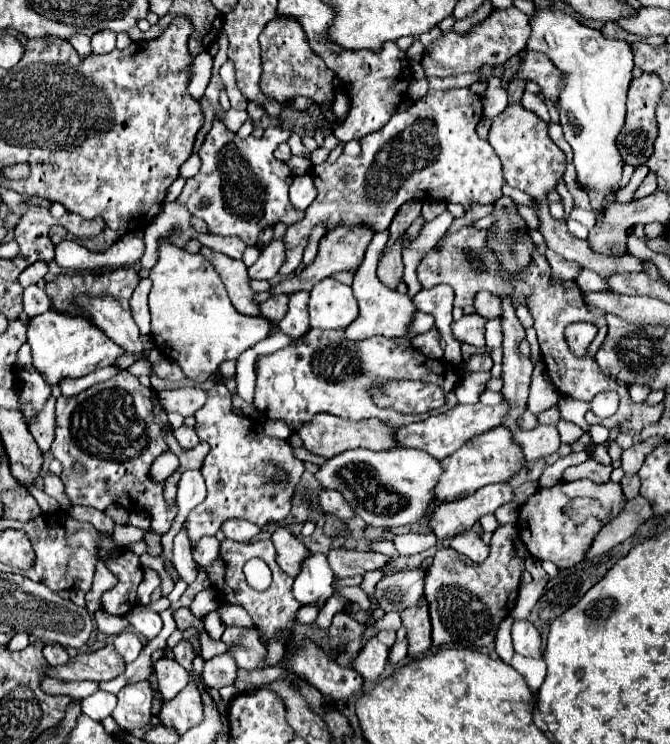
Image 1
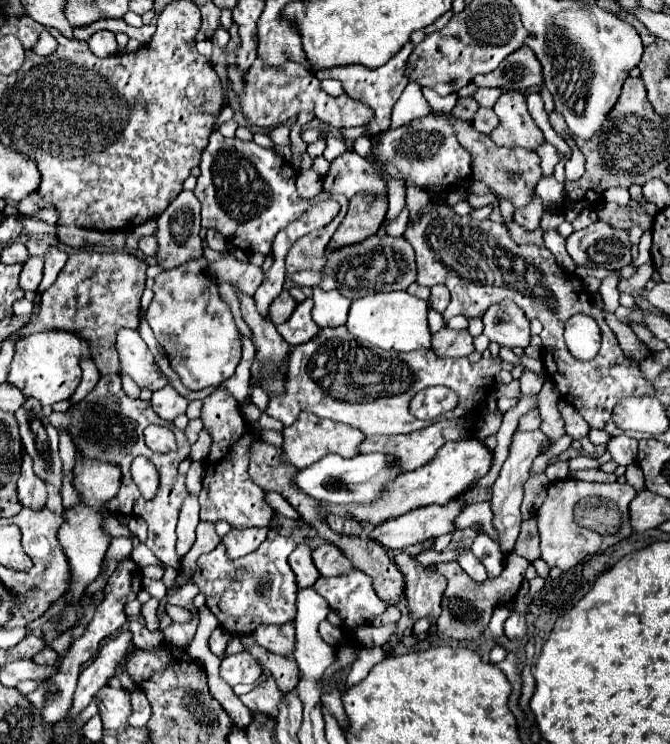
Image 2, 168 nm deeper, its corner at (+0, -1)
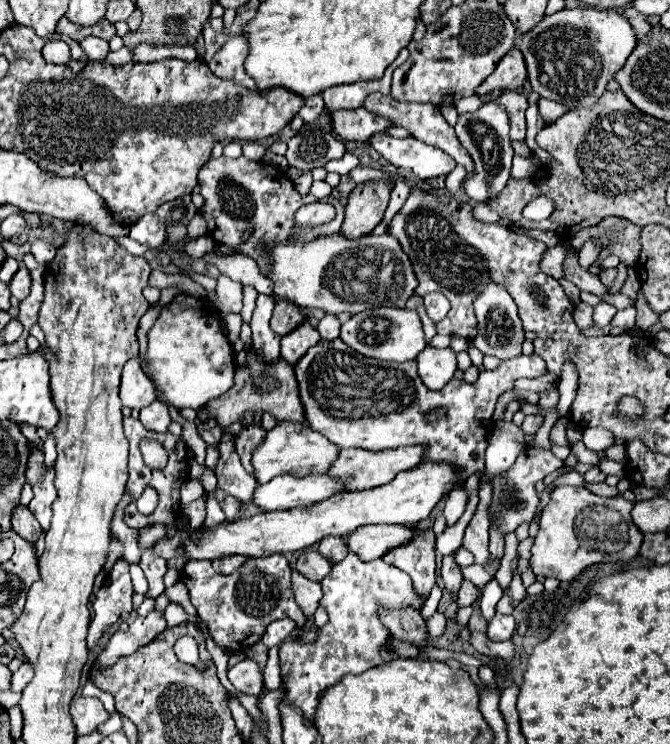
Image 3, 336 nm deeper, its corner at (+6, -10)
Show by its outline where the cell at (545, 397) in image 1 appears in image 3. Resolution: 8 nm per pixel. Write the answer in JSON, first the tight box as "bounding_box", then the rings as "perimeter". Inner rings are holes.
{"bounding_box":[443,488,467,526],"perimeter":[[[465,488],[451,490],[447,494],[447,502],[445,502],[445,510],[443,510],[447,526],[453,526],[461,518],[461,514],[465,512],[465,504],[467,504],[467,492],[465,492]]]}

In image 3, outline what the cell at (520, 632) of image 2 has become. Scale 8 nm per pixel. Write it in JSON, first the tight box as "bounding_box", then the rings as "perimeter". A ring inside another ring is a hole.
{"bounding_box":[487,614,515,640],"perimeter":[[[495,614],[489,624],[487,624],[487,638],[489,640],[509,640],[515,632],[515,620],[513,616],[503,616],[503,614]]]}

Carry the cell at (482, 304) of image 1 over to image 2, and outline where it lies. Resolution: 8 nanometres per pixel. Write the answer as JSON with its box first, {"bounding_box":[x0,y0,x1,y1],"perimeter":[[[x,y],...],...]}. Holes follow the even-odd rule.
{"bounding_box":[483,301,531,347],"perimeter":[[[501,301],[491,305],[483,315],[485,335],[505,347],[527,347],[531,341],[529,319],[513,301]]]}

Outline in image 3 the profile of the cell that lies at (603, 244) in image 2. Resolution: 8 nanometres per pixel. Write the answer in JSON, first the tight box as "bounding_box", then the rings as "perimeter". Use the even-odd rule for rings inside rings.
{"bounding_box":[541,246,567,278],"perimeter":[[[563,246],[547,248],[541,258],[541,272],[549,274],[551,278],[563,278],[563,260],[567,256],[567,250]]]}

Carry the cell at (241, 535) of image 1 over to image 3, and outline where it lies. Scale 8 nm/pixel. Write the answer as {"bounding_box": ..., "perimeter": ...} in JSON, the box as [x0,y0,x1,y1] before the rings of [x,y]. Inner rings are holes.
{"bounding_box":[213,556,247,574],"perimeter":[[[227,556],[227,558],[215,560],[215,562],[213,562],[213,568],[215,568],[219,574],[233,574],[245,560],[247,560],[245,556]]]}

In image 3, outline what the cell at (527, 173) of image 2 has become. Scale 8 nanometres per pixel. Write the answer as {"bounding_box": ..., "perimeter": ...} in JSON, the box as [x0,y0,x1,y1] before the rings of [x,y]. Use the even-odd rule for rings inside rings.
{"bounding_box":[363,94,473,174],"perimeter":[[[369,94],[369,98],[365,98],[363,102],[363,108],[367,108],[369,112],[373,114],[379,114],[379,116],[385,116],[389,120],[393,120],[397,126],[403,126],[407,128],[415,138],[419,138],[421,142],[429,144],[429,146],[437,146],[441,148],[443,152],[447,152],[449,156],[455,158],[457,164],[465,166],[465,170],[471,174],[473,172],[473,160],[469,158],[467,150],[461,146],[461,142],[457,140],[455,136],[455,130],[445,122],[445,118],[441,116],[439,108],[433,106],[433,104],[403,104],[403,102],[397,102],[393,100],[391,96],[383,96],[383,94]]]}

